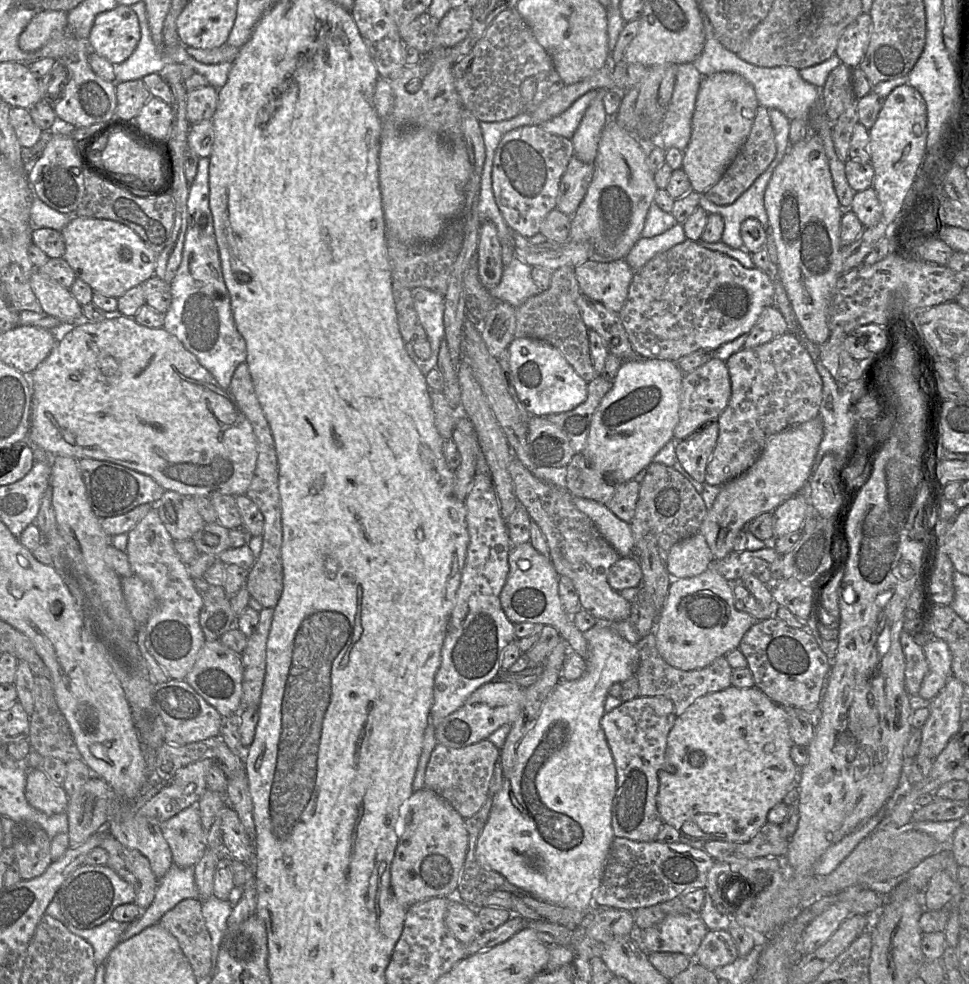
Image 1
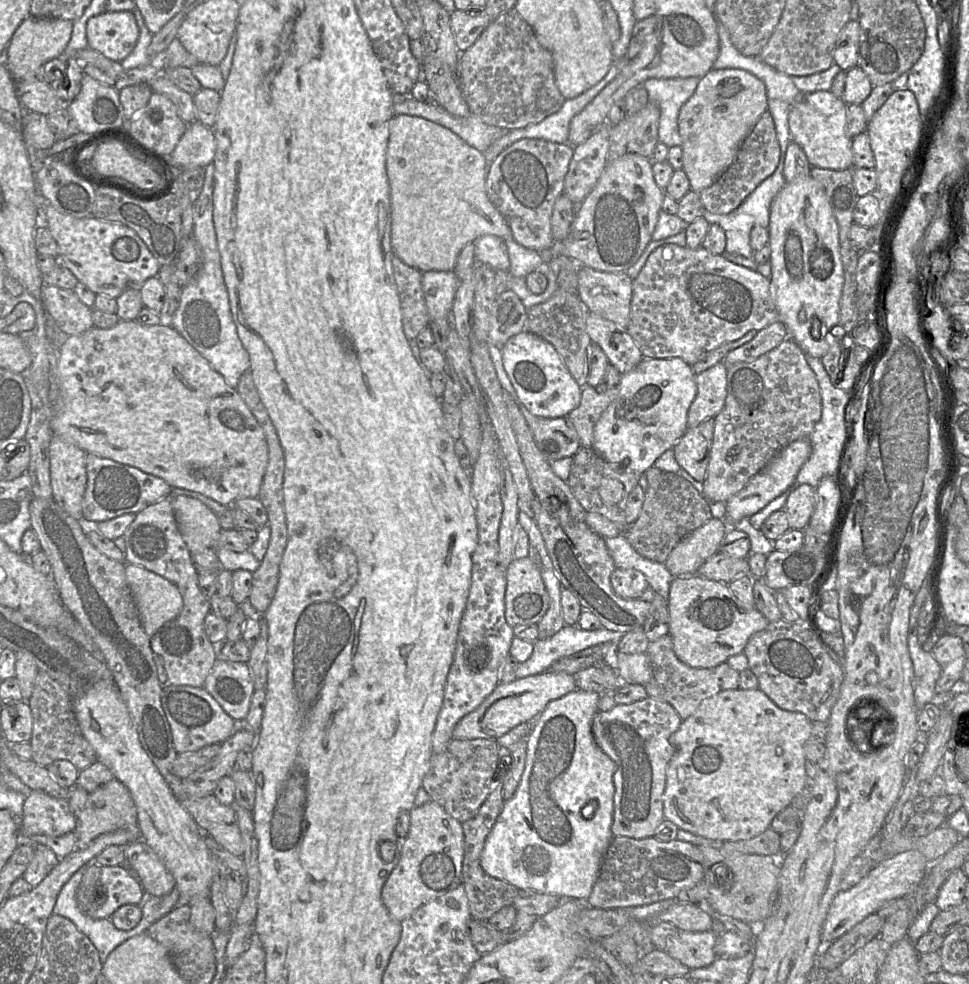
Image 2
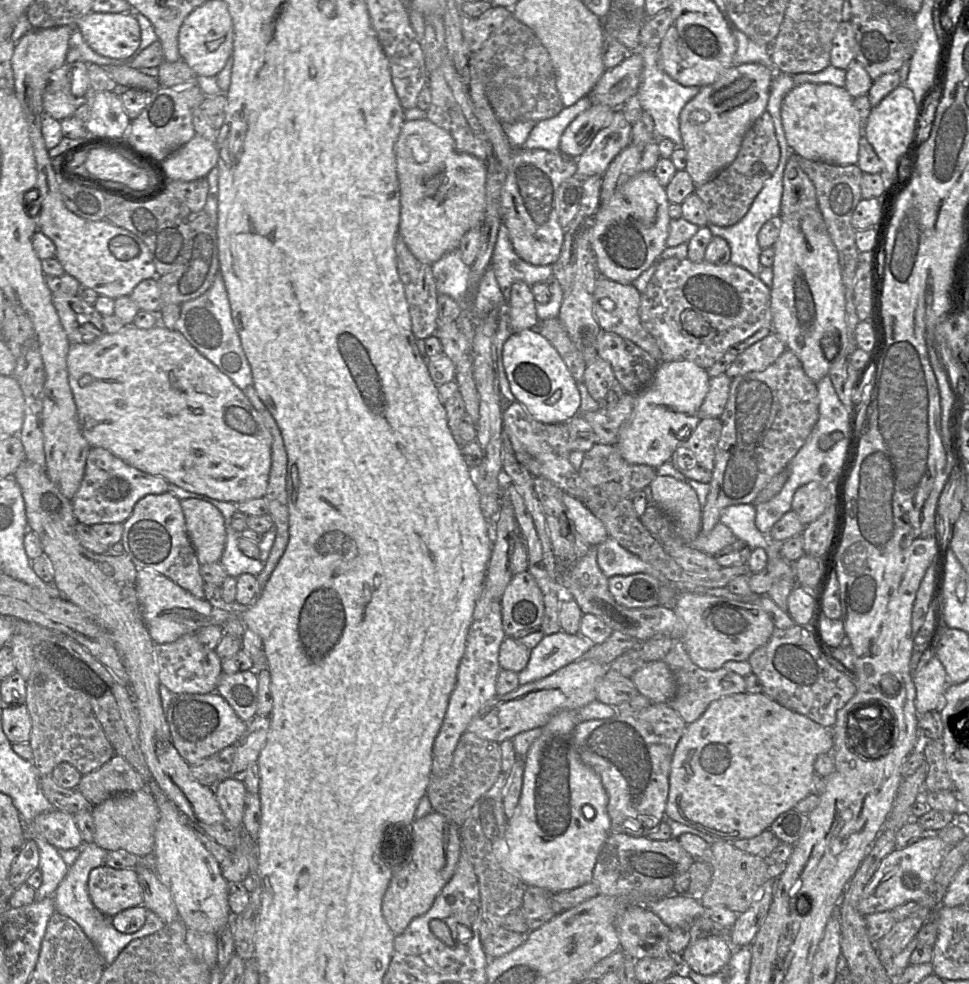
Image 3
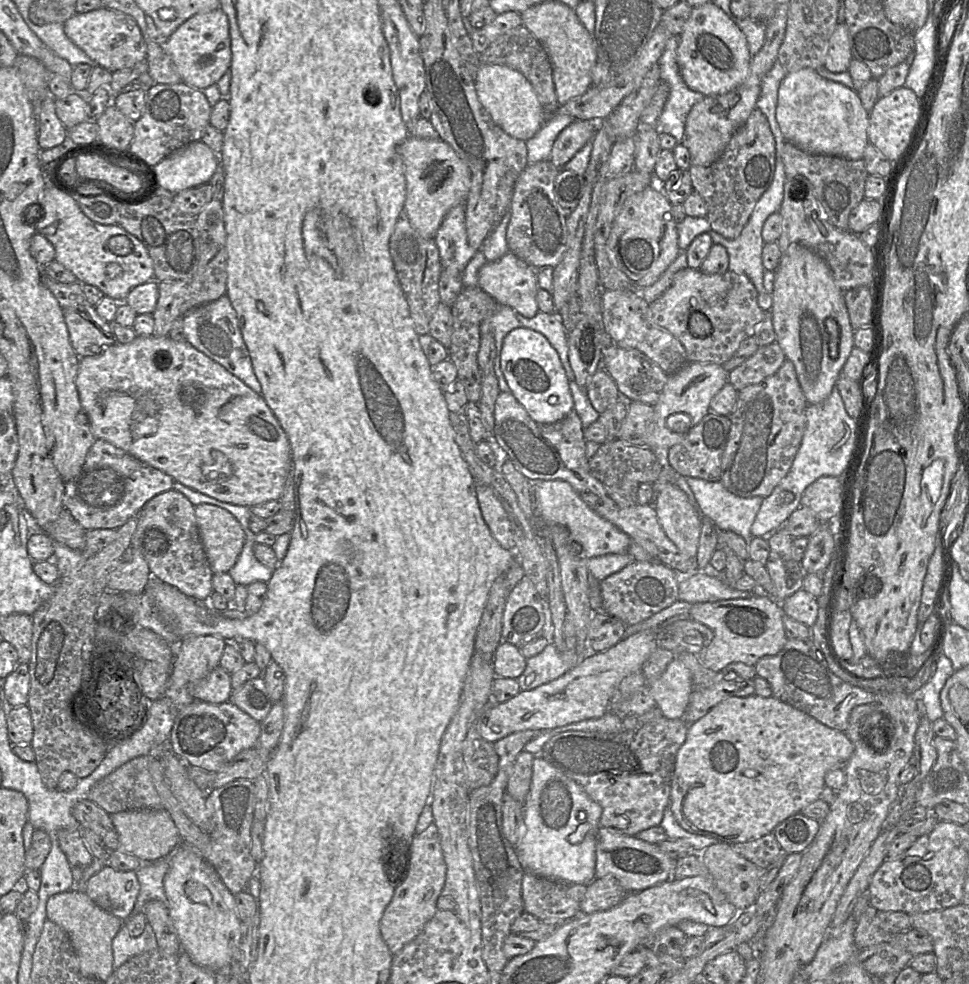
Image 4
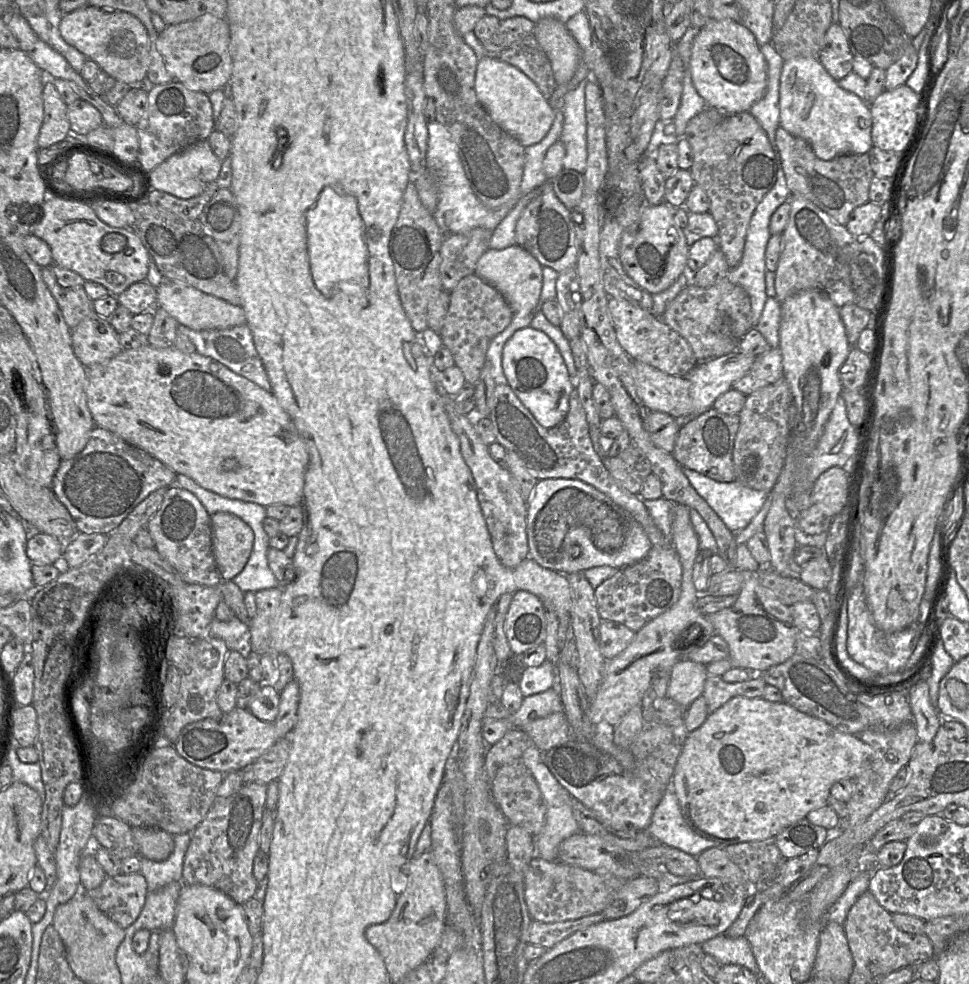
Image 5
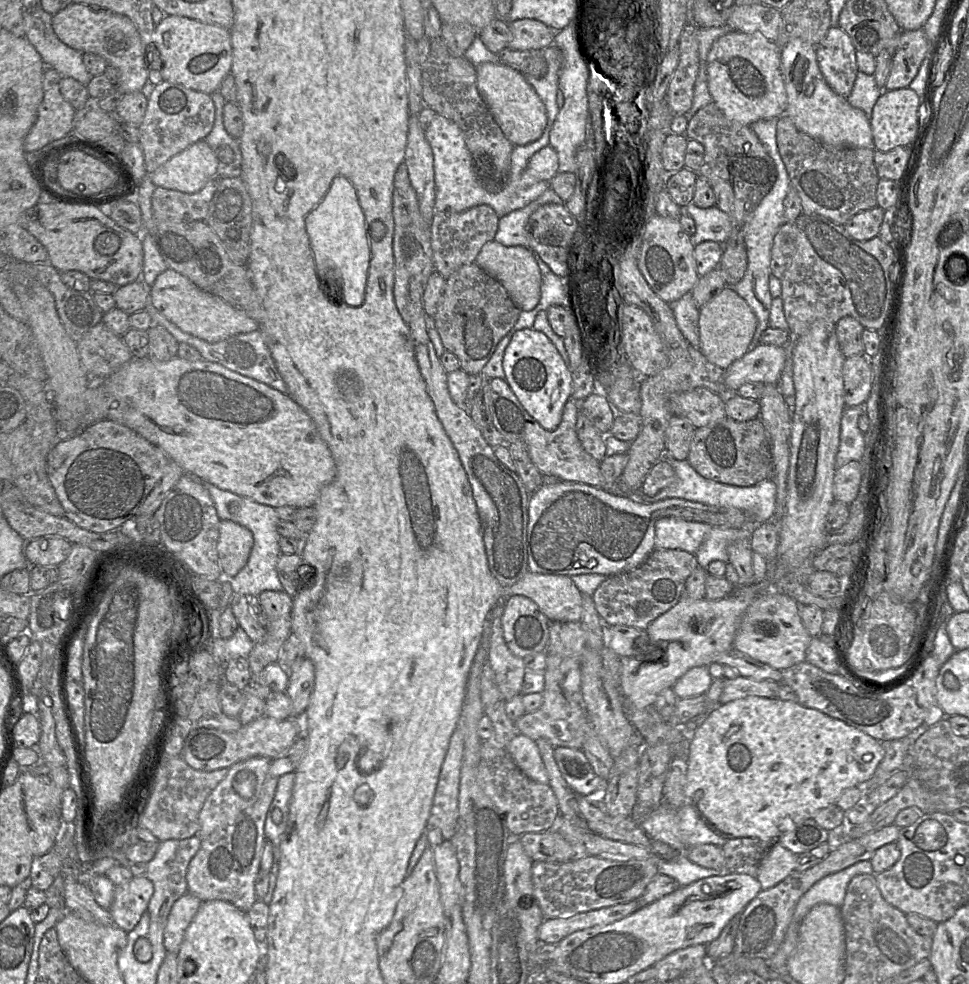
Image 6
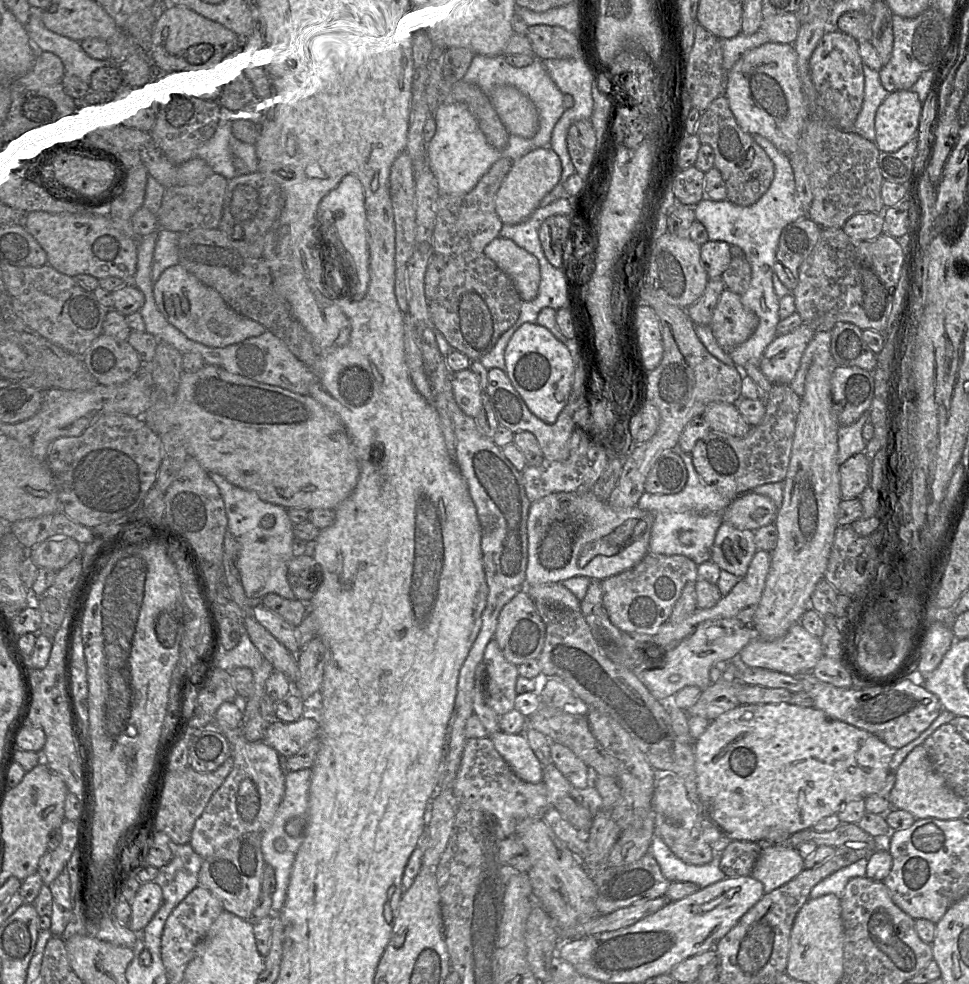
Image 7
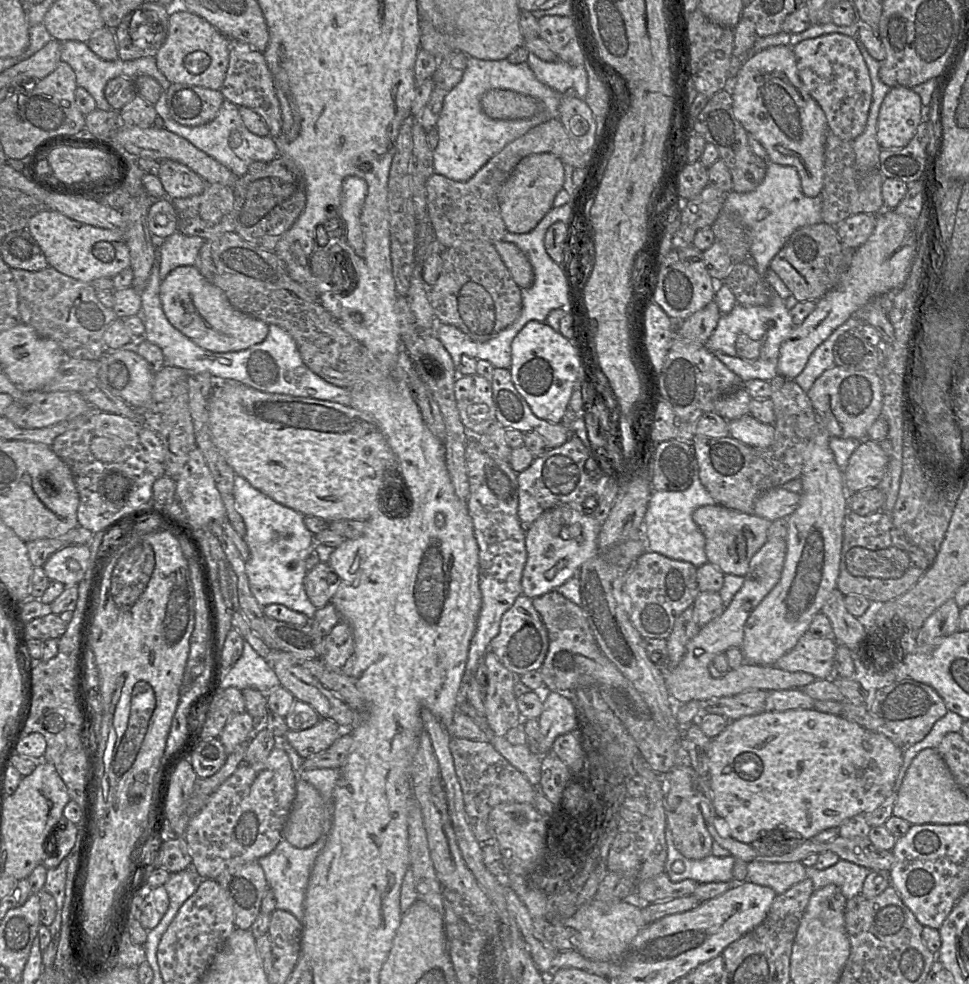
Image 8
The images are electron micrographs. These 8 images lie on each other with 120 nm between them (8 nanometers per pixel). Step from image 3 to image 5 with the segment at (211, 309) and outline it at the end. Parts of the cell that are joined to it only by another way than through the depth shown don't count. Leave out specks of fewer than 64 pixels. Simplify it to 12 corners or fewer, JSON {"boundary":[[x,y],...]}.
{"boundary":[[248,325],[194,331],[196,352],[270,392]]}

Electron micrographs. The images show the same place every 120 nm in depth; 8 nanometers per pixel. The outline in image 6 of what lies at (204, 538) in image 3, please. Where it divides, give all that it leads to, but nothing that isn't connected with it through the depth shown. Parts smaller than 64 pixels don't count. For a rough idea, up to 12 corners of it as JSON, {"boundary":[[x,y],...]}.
{"boundary":[[220,520],[217,552],[225,578],[244,568],[250,530]]}

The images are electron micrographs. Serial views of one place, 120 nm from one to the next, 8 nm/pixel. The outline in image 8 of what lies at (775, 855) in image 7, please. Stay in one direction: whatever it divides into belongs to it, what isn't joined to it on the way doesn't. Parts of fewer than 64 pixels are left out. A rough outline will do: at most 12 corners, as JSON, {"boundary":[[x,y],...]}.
{"boundary":[[802,862],[747,863],[746,880],[782,894],[806,878]]}

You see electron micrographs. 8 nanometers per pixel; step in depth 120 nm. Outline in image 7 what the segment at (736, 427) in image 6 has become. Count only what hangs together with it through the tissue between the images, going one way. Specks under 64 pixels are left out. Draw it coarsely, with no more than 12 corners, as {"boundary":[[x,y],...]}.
{"boundary":[[773,383],[761,423],[691,452],[728,500],[786,478],[801,397]]}

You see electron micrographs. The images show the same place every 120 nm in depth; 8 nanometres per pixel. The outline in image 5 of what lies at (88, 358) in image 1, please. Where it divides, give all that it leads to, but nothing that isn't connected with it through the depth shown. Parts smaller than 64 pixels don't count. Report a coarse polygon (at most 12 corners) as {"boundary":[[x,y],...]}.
{"boundary":[[145,343],[87,369],[95,426],[201,487],[301,505],[275,396]]}

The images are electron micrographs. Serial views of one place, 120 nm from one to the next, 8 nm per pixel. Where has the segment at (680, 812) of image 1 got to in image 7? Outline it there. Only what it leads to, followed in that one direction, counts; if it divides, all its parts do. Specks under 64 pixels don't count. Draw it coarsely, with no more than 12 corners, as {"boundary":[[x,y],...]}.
{"boundary":[[815,707],[694,741],[704,818],[784,844],[878,792],[895,749]]}

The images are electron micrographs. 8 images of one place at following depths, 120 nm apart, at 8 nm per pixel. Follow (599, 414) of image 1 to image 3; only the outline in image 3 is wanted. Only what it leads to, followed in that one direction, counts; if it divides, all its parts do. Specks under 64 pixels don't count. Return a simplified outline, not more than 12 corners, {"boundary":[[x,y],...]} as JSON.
{"boundary":[[658,362],[616,447],[658,468],[698,425],[705,369]]}

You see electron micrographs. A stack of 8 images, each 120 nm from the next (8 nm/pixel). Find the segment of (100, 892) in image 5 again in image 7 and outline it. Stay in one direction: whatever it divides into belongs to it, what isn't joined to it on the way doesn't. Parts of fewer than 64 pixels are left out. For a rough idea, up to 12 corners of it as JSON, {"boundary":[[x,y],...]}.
{"boundary":[[154,881],[141,883],[131,906],[130,930],[140,932],[163,901]]}

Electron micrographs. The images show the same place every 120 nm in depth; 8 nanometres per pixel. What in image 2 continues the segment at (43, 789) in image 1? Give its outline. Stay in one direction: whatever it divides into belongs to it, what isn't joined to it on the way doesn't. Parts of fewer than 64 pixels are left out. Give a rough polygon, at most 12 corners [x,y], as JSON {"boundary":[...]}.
{"boundary":[[42,790],[25,799],[20,831],[27,837],[74,832],[65,799]]}

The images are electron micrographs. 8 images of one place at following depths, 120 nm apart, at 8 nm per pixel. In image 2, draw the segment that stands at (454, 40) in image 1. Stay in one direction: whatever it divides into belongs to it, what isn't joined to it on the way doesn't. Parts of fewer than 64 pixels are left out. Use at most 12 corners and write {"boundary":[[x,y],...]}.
{"boundary":[[455,9],[457,48],[471,47],[490,23],[485,10]]}

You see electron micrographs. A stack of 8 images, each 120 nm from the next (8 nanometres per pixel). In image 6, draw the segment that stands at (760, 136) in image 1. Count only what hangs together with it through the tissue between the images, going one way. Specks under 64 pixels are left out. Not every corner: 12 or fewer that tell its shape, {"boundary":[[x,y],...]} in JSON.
{"boundary":[[714,102],[685,136],[705,150],[697,174],[734,229],[719,268],[727,286],[747,269],[743,225],[777,179],[751,127]]}

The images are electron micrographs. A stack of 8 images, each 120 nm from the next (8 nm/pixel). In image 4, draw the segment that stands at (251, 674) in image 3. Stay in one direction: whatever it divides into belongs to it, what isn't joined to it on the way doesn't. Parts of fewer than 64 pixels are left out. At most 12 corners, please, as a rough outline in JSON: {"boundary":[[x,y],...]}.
{"boundary":[[262,676],[233,689],[229,701],[258,722],[274,703]]}

